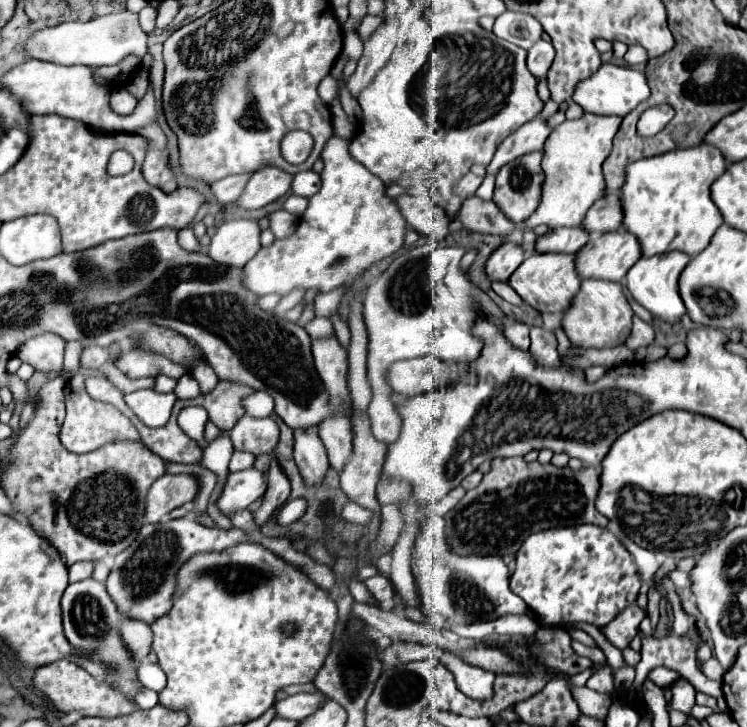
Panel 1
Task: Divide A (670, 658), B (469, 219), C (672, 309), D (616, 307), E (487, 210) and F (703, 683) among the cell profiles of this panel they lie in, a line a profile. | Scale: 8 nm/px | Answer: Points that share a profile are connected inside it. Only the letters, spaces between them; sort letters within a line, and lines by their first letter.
A F
B E
C
D

